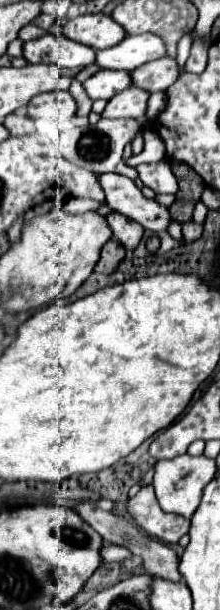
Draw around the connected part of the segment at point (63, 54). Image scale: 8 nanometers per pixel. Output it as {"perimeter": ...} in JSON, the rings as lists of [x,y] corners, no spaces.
{"perimeter":[[[50,32],[44,34],[42,38],[24,42],[22,56],[30,64],[52,62],[66,70],[78,68],[78,66],[90,66],[96,60],[96,52],[90,46],[84,46],[84,44],[68,40],[68,38],[56,38]]]}

